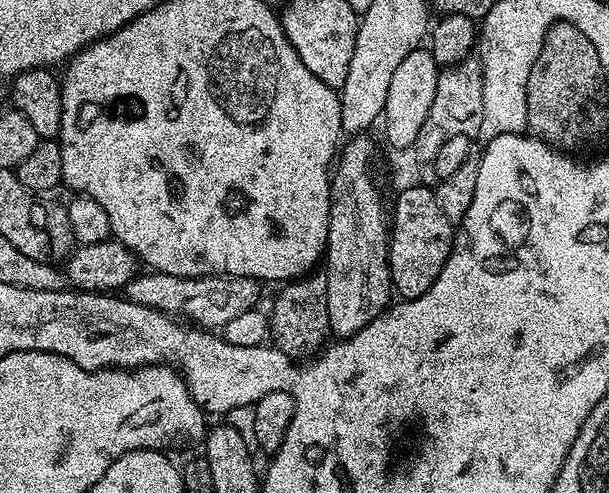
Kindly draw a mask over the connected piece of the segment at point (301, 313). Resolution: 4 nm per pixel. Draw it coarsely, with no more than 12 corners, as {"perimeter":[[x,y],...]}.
{"perimeter":[[327,277],[286,282],[267,319],[276,350],[294,361],[331,335]]}

